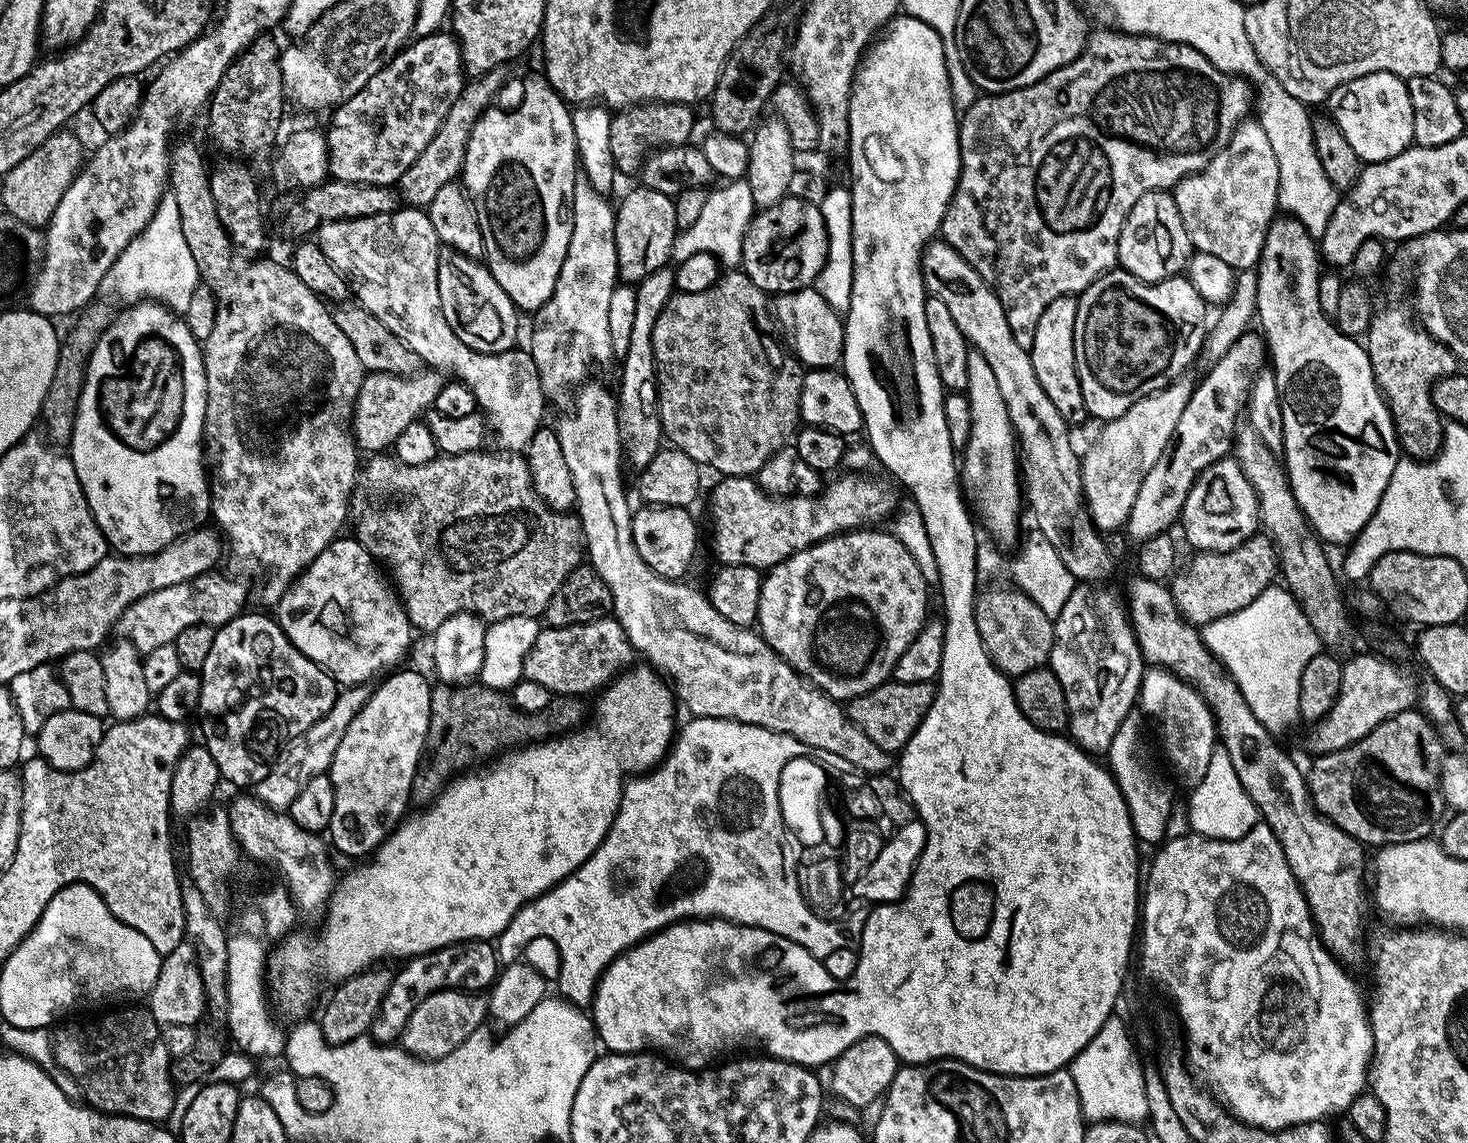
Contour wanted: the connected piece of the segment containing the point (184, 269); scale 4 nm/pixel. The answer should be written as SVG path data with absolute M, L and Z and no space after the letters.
M171 194L160 197L156 216L126 246L99 283L97 295L104 300L126 300L133 304L148 299L159 302L177 314L190 306L191 295L201 283L200 271L183 235L182 218Z

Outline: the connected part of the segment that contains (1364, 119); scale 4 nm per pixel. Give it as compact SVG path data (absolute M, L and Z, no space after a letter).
M1389 72L1366 74L1348 84L1340 84L1326 101L1330 119L1346 134L1361 162L1377 164L1394 158L1413 143L1414 114L1410 106L1407 83Z

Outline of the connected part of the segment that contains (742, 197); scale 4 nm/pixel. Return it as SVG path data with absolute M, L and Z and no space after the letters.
M747 179L735 181L736 192L709 191L706 206L702 215L694 226L683 229L677 235L672 247L672 260L681 262L694 254L712 254L717 257L725 269L732 270L743 261L744 235L748 233L748 226L752 223L754 213L757 211L754 194L750 194Z

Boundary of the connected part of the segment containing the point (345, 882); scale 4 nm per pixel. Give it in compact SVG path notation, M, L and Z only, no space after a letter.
M633 667L631 670L625 671L599 693L601 696L600 701L596 704L596 721L592 725L589 723L587 726L581 726L567 734L521 746L507 754L497 755L491 763L484 766L489 766L489 768L481 767L479 770L469 770L457 776L440 791L440 795L431 804L423 810L416 810L412 817L409 815L407 818L401 819L367 862L357 863L360 865L353 872L346 873L345 876L343 873L328 900L326 915L322 920L324 925L320 928L320 937L313 941L306 933L293 930L275 945L276 950L275 952L273 950L270 958L266 984L270 989L271 999L273 1001L276 999L280 1003L281 1010L288 1016L307 1017L304 1015L307 1014L308 1007L316 1000L316 987L319 986L321 977L332 980L331 982L349 980L350 977L379 965L381 962L392 962L388 960L404 962L413 956L421 956L465 940L491 941L493 938L499 937L502 930L506 930L506 926L512 921L514 914L518 914L518 910L523 904L537 900L543 892L549 892L555 884L560 884L569 874L578 871L590 858L590 854L594 854L594 850L598 850L598 846L606 838L616 817L616 811L620 808L620 799L624 793L626 778L633 774L647 773L655 768L668 755L674 743L677 705L674 703L673 689L670 687L669 681L655 668L643 667Z

